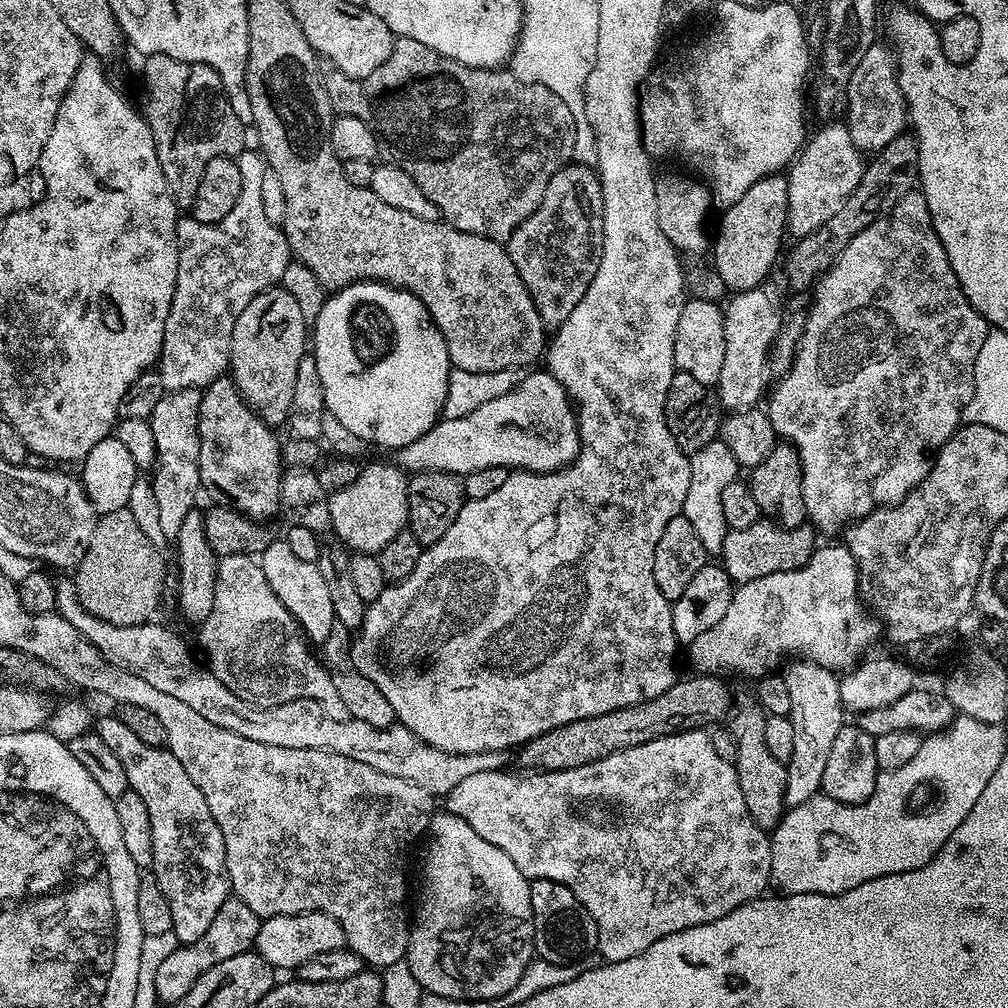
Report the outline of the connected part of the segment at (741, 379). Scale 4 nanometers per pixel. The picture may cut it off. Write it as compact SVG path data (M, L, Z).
M765 282L745 292L729 295L728 304L723 305L726 354L722 361L722 374L718 374L715 387L721 409L728 412L757 407L769 391L772 346L786 327L784 296L779 286L772 283Z

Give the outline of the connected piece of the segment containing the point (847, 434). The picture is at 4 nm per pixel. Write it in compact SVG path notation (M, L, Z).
M920 190L906 193L890 211L879 216L870 226L866 226L866 230L862 230L862 234L858 234L858 238L854 238L850 246L842 250L842 254L828 267L828 271L817 279L815 292L816 297L813 298L812 305L808 308L808 317L804 320L804 332L802 328L798 336L796 356L787 372L783 373L781 380L784 381L777 388L775 385L771 389L766 400L766 411L777 437L791 444L800 456L800 469L804 471L802 498L807 519L823 535L825 532L828 536L839 537L846 527L846 522L861 520L875 508L899 504L907 492L917 488L922 478L926 478L936 453L955 434L964 420L964 407L974 394L974 362L978 358L978 350L982 350L982 342L986 342L990 325L984 315L966 298L966 294L962 294L960 279L950 266L950 258L946 254L944 243L934 230L926 198Z

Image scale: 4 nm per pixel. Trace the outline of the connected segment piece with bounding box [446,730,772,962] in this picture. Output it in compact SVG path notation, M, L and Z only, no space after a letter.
M693 730L679 732L666 738L654 738L650 742L642 742L642 746L630 746L626 750L618 750L593 764L561 772L508 771L470 774L470 778L458 782L458 786L454 786L454 790L448 792L447 811L465 820L474 830L474 834L482 834L482 838L490 842L492 847L506 850L506 854L514 858L514 866L518 866L518 870L522 870L526 878L553 880L570 889L578 898L578 902L582 902L590 918L594 918L598 930L596 947L599 955L604 955L605 961L634 958L634 954L642 954L642 950L654 946L658 938L666 938L675 932L702 926L706 922L714 922L730 914L730 910L738 906L761 899L766 892L764 887L769 887L772 879L770 874L772 842L769 833L759 828L754 818L750 818L750 810L746 810L746 798L742 798L742 786L738 786L736 765L733 761L718 755L718 750L714 750L711 735L707 731Z

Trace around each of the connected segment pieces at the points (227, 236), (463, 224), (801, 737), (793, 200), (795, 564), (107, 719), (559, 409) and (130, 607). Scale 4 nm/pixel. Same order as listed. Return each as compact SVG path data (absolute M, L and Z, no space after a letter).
M243 151L235 161L242 174L242 194L238 194L234 210L216 224L203 224L191 218L176 222L178 282L158 361L165 393L187 388L203 390L229 371L238 314L258 294L277 287L282 270L290 262L288 239L281 225L266 218L262 206L262 178L266 171L263 155L259 151Z
M396 36L390 58L386 58L386 62L382 62L382 66L378 66L374 74L366 74L366 78L359 80L353 76L347 76L342 70L331 66L325 67L322 75L333 113L336 116L362 118L362 122L366 122L366 126L370 126L374 134L379 159L393 164L396 168L406 170L406 174L410 174L410 178L418 182L418 190L422 190L422 194L426 194L426 198L430 198L430 202L438 206L441 217L460 232L469 232L478 234L482 238L507 242L514 234L514 230L522 222L526 222L526 218L530 218L534 210L538 210L538 202L542 202L542 194L546 194L546 186L550 186L550 178L554 178L554 174L558 174L558 170L562 170L576 154L578 117L573 114L566 102L562 102L562 98L558 98L558 94L554 94L554 90L541 84L522 82L511 70L471 68L454 58L446 58L438 54L438 50L430 50L430 46L422 42L414 42L414 38Z
M796 658L791 663L782 672L790 690L790 719L794 726L794 754L786 761L788 773L784 802L788 808L794 808L820 792L822 774L826 771L826 757L830 755L840 725L846 720L846 711L840 702L837 673L813 660Z
M828 122L800 149L795 160L787 169L788 178L788 223L786 232L789 237L799 238L818 230L822 222L830 222L842 206L854 194L866 167L865 157L854 146L847 123Z
M761 518L754 522L754 526L746 526L746 530L728 531L722 553L722 566L737 585L754 582L754 578L766 578L766 574L801 568L818 547L816 536L818 537L817 529L808 522L798 528L785 528L774 520Z
M116 714L104 716L101 720L99 717L94 731L106 746L110 746L110 750L114 750L118 762L122 762L126 769L130 791L142 798L146 811L150 813L150 830L154 830L151 871L158 886L162 886L162 894L166 894L166 902L170 902L170 915L174 918L171 931L181 944L198 942L198 938L210 930L214 914L222 910L232 892L222 830L218 830L218 822L214 822L214 814L210 814L202 790L194 786L182 762L178 762L167 747L146 746L146 742L137 738Z
M529 371L522 382L515 384L510 391L493 401L478 406L477 410L462 418L440 419L422 438L415 439L395 451L397 467L405 473L444 472L465 476L490 466L504 466L512 470L529 472L554 472L567 467L580 453L579 419L568 392L552 373Z
M123 508L122 510L114 510L113 512L105 512L96 521L96 529L94 530L94 538L90 540L90 546L86 550L86 554L74 569L74 583L76 585L76 593L82 602L82 606L90 614L94 614L98 618L102 618L102 622L110 622L114 626L138 626L139 624L149 623L153 619L152 616L156 612L156 607L160 604L160 595L164 592L164 555L161 549L154 546L154 542L150 542L150 538L146 538L146 534L142 534L142 529L138 527L138 522L134 519L134 514L130 514L130 510Z

